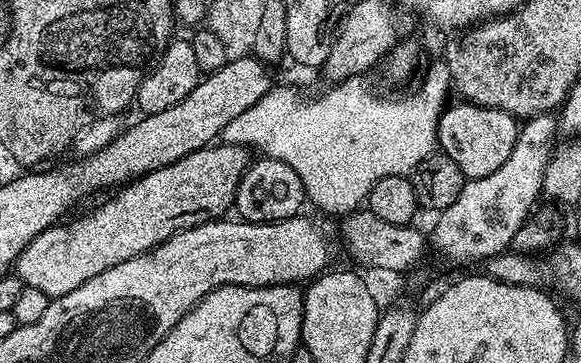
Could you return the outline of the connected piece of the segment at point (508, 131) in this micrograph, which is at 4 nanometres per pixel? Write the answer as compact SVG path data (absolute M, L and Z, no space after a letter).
M459 103L448 104L439 120L438 148L461 167L464 178L470 179L490 175L497 171L513 151L520 126L516 118L505 111L490 109L484 105Z

